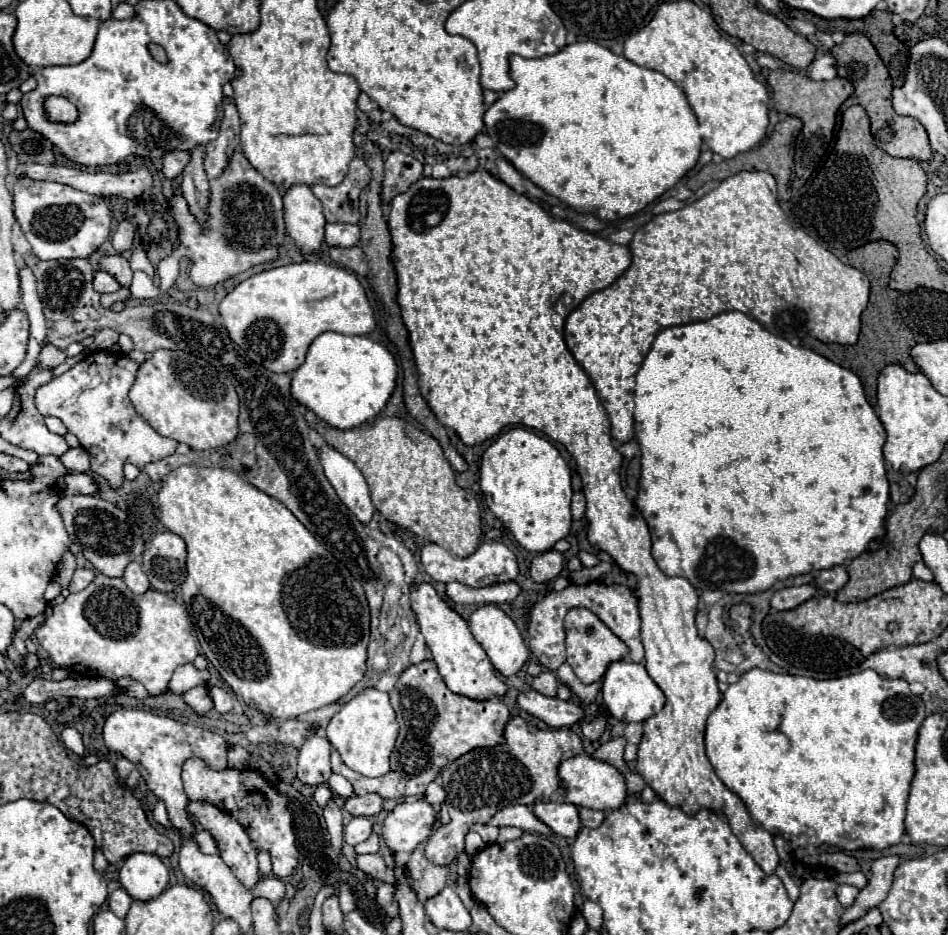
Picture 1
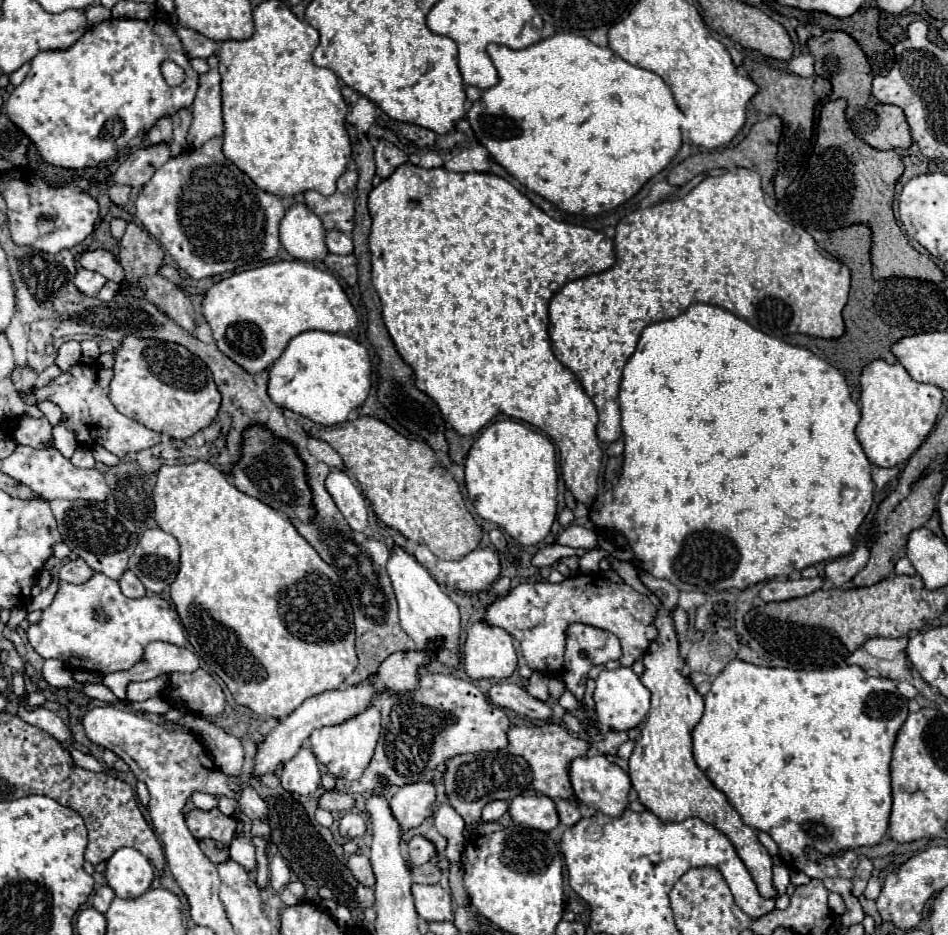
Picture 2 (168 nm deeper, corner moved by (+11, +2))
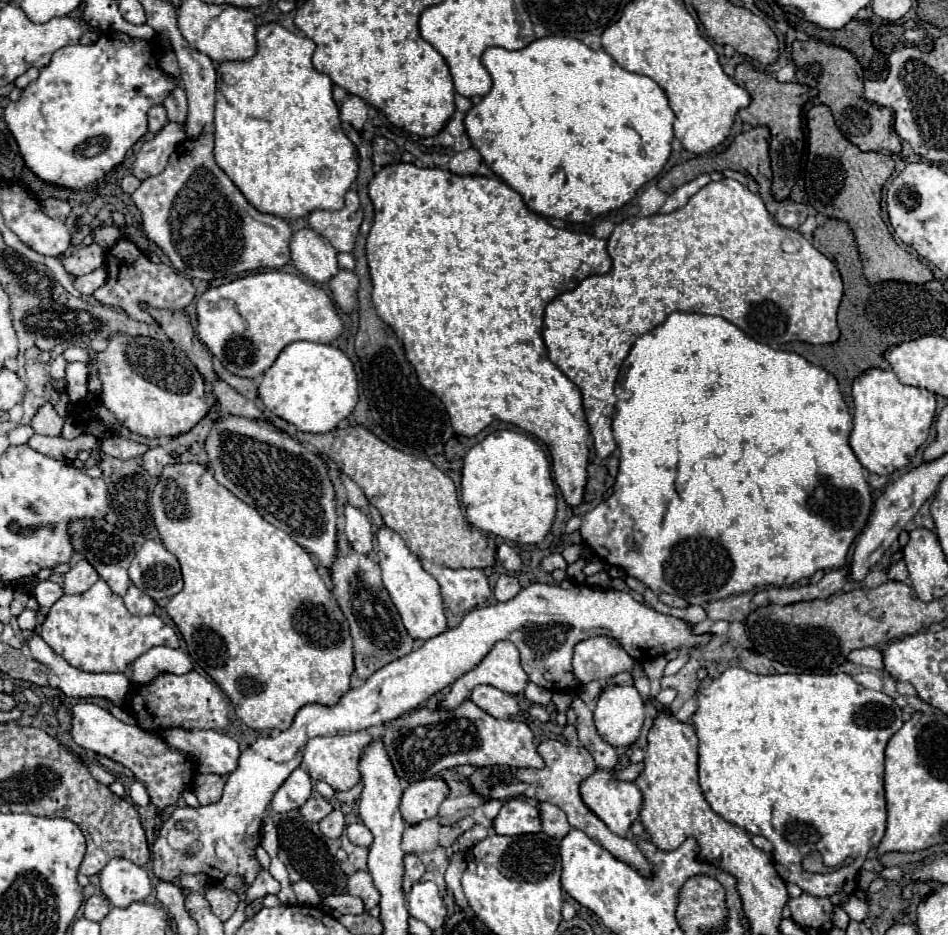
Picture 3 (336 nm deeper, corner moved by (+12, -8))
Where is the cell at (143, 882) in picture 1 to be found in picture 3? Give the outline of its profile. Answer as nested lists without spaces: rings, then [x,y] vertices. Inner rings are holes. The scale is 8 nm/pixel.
[[[110,859],[100,871],[100,887],[106,899],[116,907],[144,901],[152,891],[146,869],[134,865],[130,859]]]

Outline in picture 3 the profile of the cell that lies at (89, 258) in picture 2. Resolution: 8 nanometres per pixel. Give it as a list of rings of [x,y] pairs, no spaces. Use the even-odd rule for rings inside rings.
[[[92,243],[88,247],[82,247],[74,255],[62,259],[62,265],[66,267],[68,273],[72,273],[74,277],[80,277],[80,275],[88,275],[88,273],[100,269],[104,263],[104,255],[106,253],[100,249],[100,245]]]

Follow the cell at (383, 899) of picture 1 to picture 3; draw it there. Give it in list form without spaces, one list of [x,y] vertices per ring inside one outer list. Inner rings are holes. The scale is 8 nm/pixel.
[[[330,895],[320,906],[323,904],[331,909],[338,909],[344,915],[362,915],[366,911],[364,901],[360,901],[360,897],[354,897],[354,895]]]

